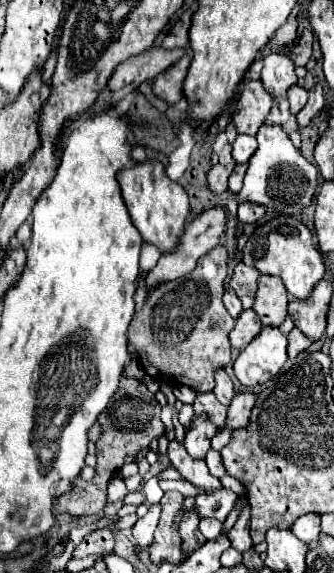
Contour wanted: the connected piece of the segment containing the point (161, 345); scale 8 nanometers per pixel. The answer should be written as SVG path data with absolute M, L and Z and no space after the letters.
M216 245L198 259L196 269L176 281L154 285L142 309L130 323L128 339L144 371L168 385L186 385L198 395L214 389L214 373L230 363L230 331L234 319L222 303L224 279L228 275L228 249Z

